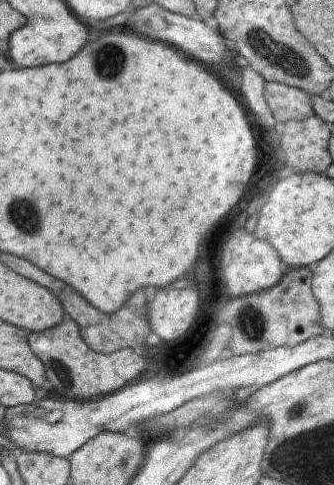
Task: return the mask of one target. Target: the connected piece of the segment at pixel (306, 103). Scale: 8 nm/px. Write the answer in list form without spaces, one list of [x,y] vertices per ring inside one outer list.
[[[265,82],[263,94],[273,119],[277,122],[304,120],[315,115],[310,94],[301,89],[278,82]]]

